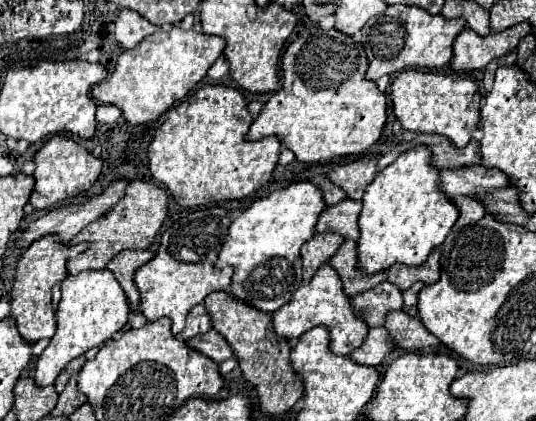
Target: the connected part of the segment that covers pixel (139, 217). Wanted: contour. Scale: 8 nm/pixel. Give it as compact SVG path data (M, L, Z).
M132 181L126 189L122 201L118 201L102 217L86 225L70 243L88 241L90 247L80 253L76 259L68 261L68 273L80 273L86 269L104 269L106 263L120 253L122 249L148 249L162 227L162 221L168 213L168 193L162 187L156 187L152 181Z

